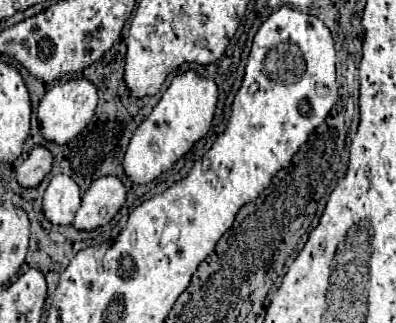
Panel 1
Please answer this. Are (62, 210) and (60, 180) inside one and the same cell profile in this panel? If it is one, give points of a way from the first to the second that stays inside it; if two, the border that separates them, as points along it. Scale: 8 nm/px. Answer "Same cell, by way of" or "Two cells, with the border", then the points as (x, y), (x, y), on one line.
Same cell, by way of (67, 203)

